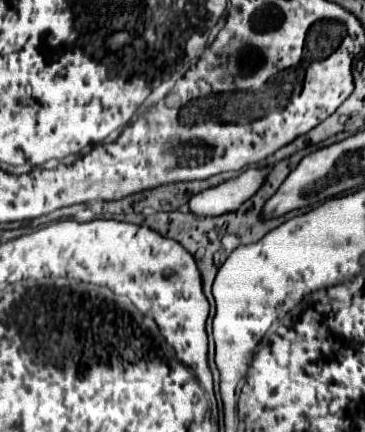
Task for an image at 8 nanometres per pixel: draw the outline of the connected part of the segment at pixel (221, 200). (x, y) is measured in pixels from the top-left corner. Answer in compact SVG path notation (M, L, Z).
M250 167L242 175L222 181L216 187L204 189L190 197L188 211L194 217L220 217L230 211L238 211L244 201L248 201L266 181L268 169L266 167Z

